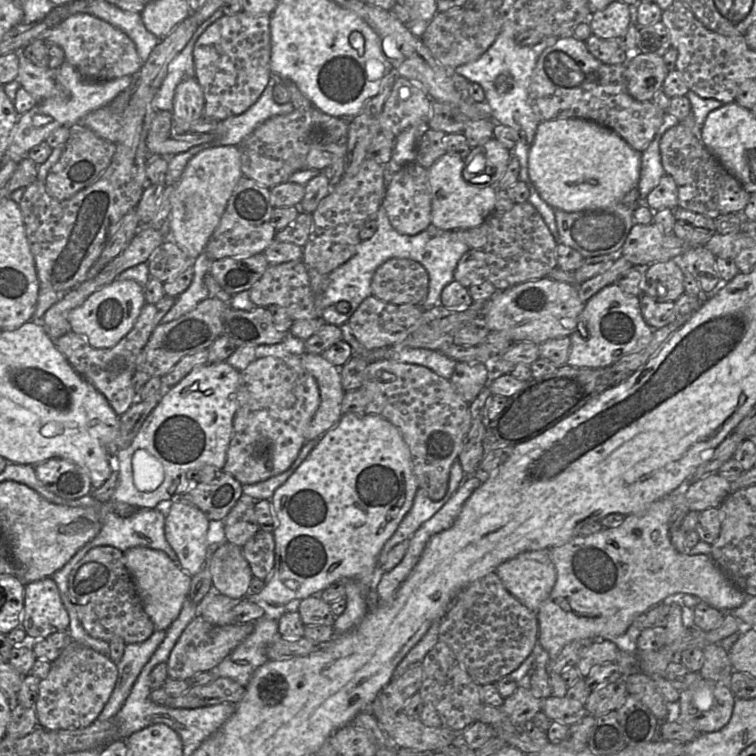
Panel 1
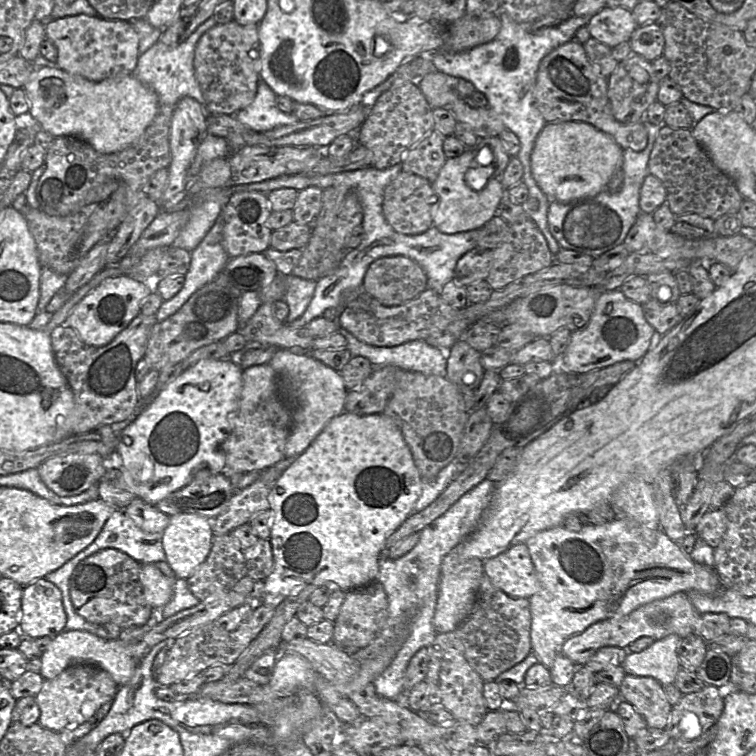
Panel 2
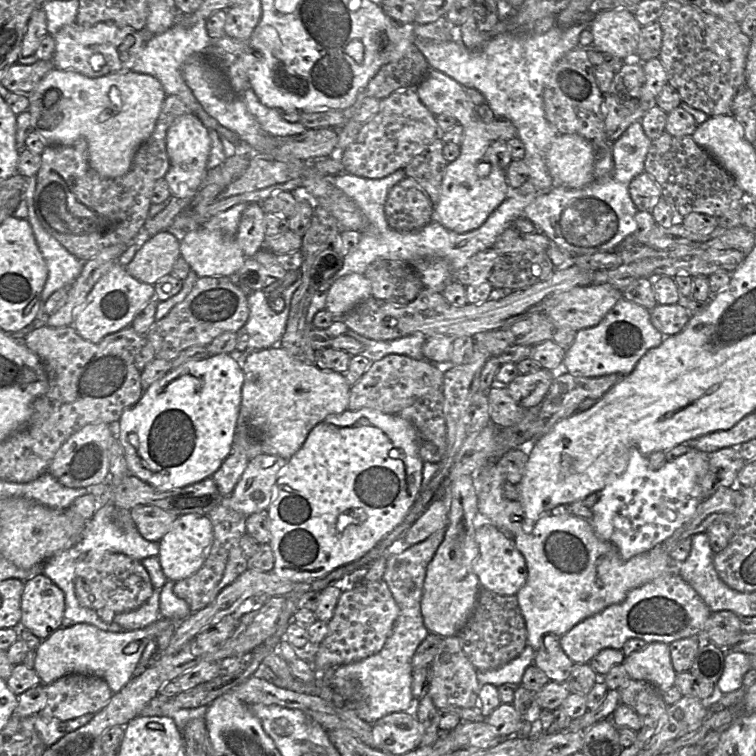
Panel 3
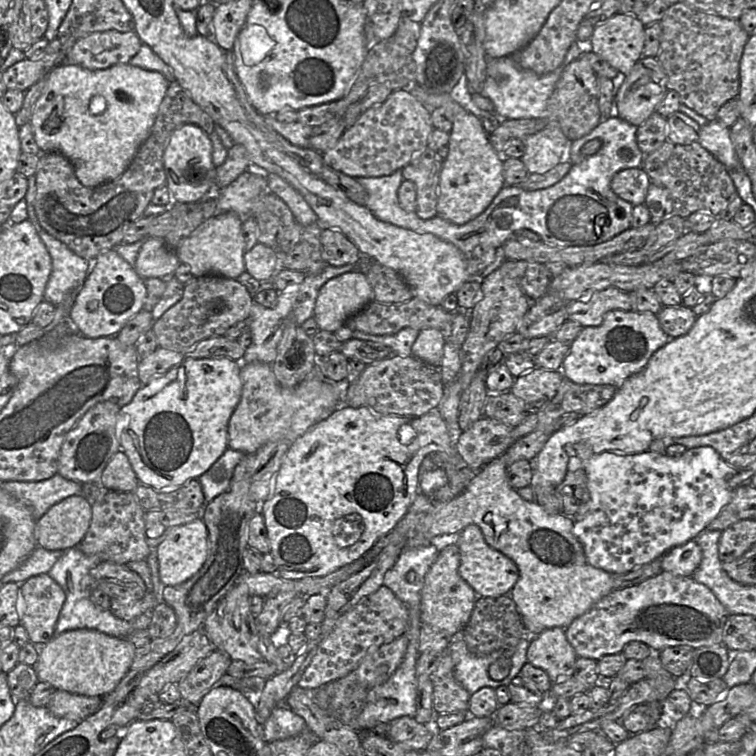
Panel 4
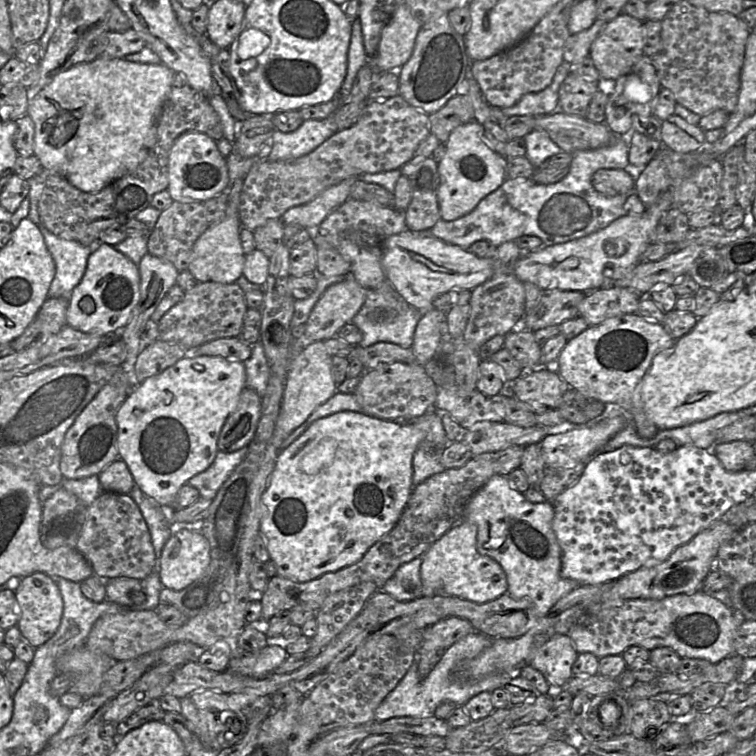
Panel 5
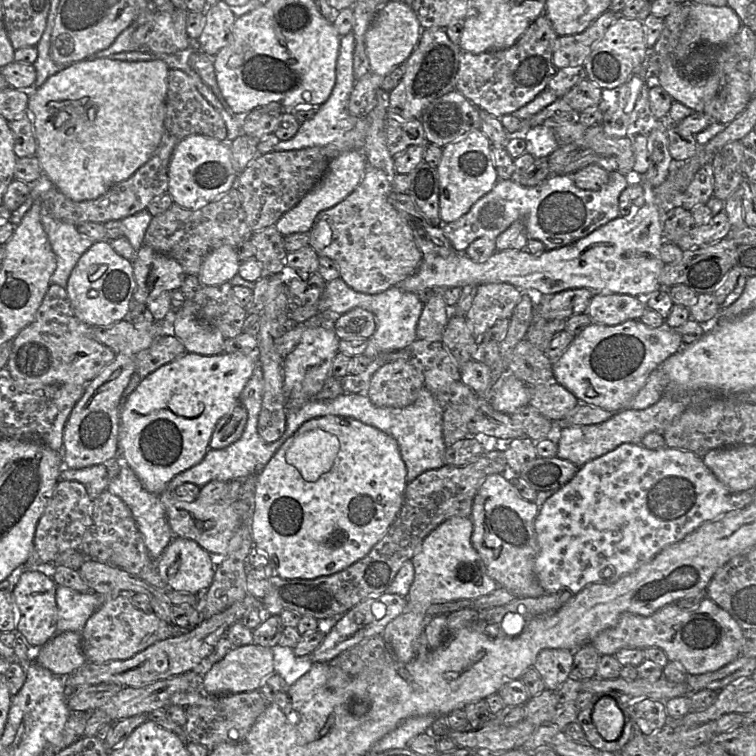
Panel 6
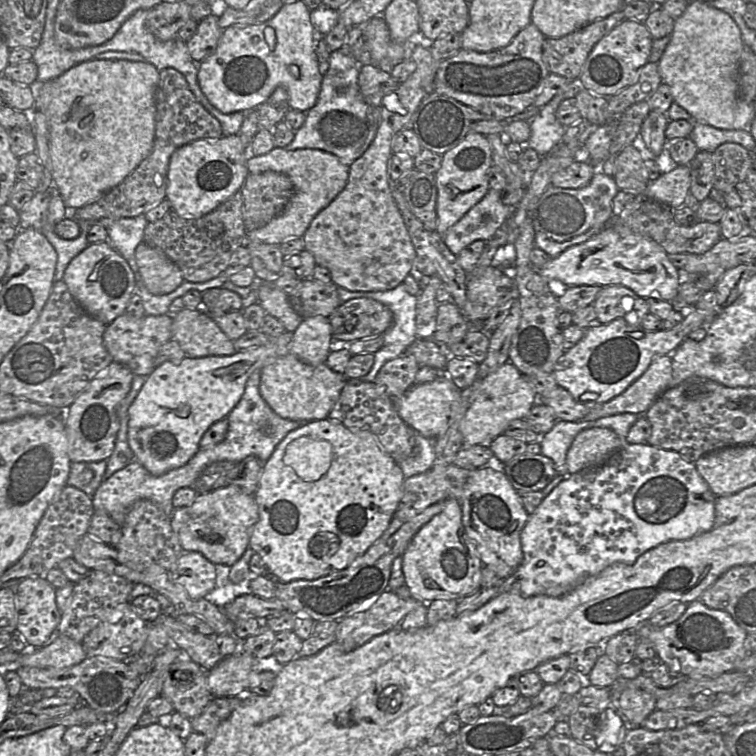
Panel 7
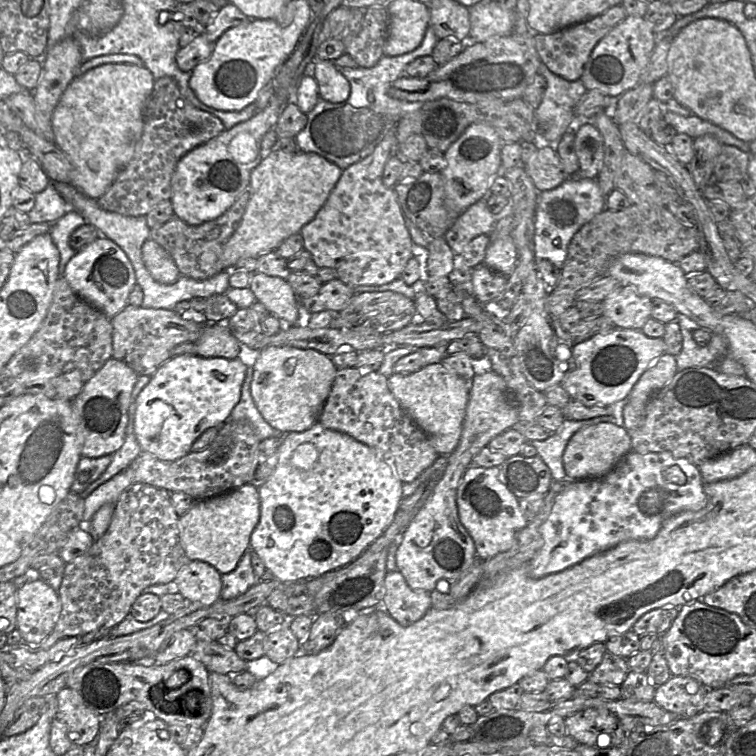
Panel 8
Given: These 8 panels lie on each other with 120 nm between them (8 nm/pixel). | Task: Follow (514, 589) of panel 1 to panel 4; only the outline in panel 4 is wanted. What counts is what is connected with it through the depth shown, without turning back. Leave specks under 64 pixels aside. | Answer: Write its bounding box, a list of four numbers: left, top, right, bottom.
[453,526,519,597]

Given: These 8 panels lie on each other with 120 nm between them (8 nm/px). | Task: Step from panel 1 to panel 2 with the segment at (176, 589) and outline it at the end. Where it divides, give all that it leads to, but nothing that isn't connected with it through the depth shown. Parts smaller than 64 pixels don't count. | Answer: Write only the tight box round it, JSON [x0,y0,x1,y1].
[140,563,174,609]

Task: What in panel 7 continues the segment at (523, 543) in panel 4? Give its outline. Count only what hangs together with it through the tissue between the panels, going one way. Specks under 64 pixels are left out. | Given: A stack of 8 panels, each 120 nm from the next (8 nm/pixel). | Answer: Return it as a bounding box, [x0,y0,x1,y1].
[459,466,530,580]

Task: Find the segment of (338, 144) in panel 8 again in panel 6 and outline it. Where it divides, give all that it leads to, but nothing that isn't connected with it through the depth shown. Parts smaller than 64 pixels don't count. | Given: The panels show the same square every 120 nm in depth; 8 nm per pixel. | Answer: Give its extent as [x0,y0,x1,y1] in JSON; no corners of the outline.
[274,31,358,151]

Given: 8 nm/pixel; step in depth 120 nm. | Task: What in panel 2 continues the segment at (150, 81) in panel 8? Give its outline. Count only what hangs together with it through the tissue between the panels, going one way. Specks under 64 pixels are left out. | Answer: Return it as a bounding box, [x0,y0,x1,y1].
[22,65,160,154]

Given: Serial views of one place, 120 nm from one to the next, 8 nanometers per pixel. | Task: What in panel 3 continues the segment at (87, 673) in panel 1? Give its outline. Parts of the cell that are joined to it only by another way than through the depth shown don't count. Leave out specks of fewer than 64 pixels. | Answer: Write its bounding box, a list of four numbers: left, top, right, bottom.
[39,673,111,721]

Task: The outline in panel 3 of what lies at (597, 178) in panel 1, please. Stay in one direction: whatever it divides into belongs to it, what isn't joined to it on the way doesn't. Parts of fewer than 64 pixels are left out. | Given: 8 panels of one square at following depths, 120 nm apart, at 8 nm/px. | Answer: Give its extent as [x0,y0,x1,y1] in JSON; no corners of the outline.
[546,134,595,188]

